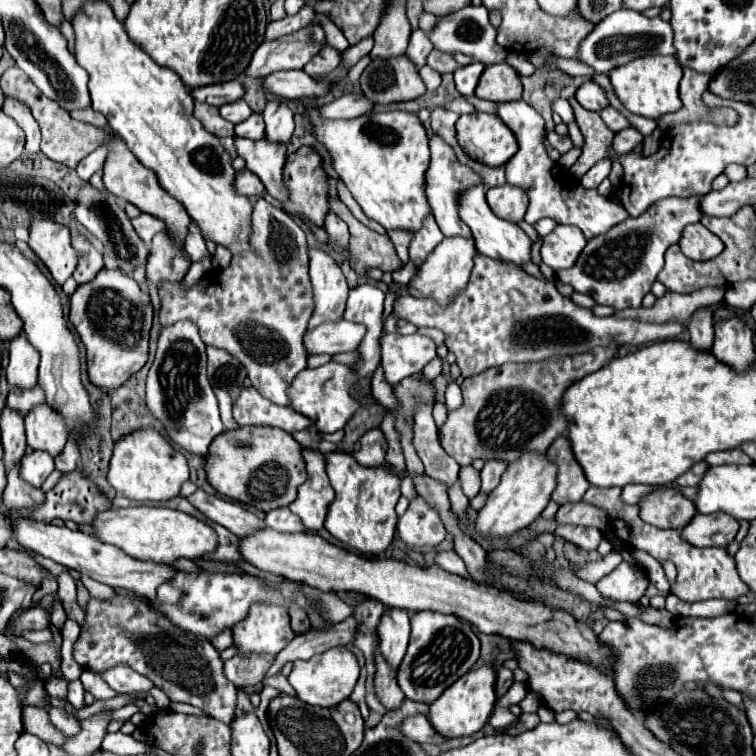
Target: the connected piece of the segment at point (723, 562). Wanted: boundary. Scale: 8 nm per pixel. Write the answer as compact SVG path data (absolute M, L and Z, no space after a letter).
M590 487L584 495L584 501L602 507L608 511L608 517L614 523L616 535L634 549L648 551L654 559L672 559L672 563L678 569L676 577L676 589L674 595L682 601L708 601L708 599L732 599L736 601L740 595L746 595L750 589L746 589L746 583L738 577L736 561L724 547L694 547L686 543L680 537L680 530L658 529L654 525L648 525L638 515L638 505L626 505L620 501L620 489L594 489Z

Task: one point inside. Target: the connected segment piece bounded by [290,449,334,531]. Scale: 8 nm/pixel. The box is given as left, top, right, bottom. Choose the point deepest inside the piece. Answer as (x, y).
(314, 495)

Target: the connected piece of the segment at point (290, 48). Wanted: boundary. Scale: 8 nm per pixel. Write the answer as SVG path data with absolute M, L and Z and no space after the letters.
M302 27L274 41L264 41L246 69L250 77L266 77L280 69L302 69L318 51L320 43L312 41L312 29Z

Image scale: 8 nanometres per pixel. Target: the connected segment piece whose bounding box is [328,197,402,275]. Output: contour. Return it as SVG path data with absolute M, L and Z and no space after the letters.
M328 197L328 203L350 229L350 267L358 275L366 275L366 269L370 267L378 267L384 273L394 273L402 267L396 249L386 235L362 225L338 197Z

